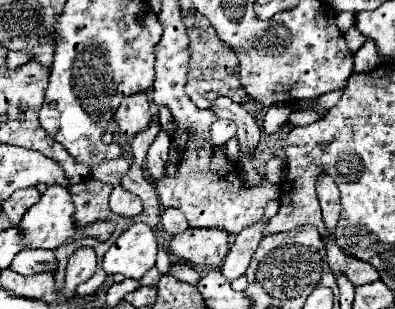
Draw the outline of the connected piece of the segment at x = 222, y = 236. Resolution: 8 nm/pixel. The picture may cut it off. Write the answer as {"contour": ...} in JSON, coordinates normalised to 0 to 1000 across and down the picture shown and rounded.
{"contour":[[[476,738],[430,783],[446,841],[532,867],[562,861],[577,809],[577,751],[557,738]]]}

